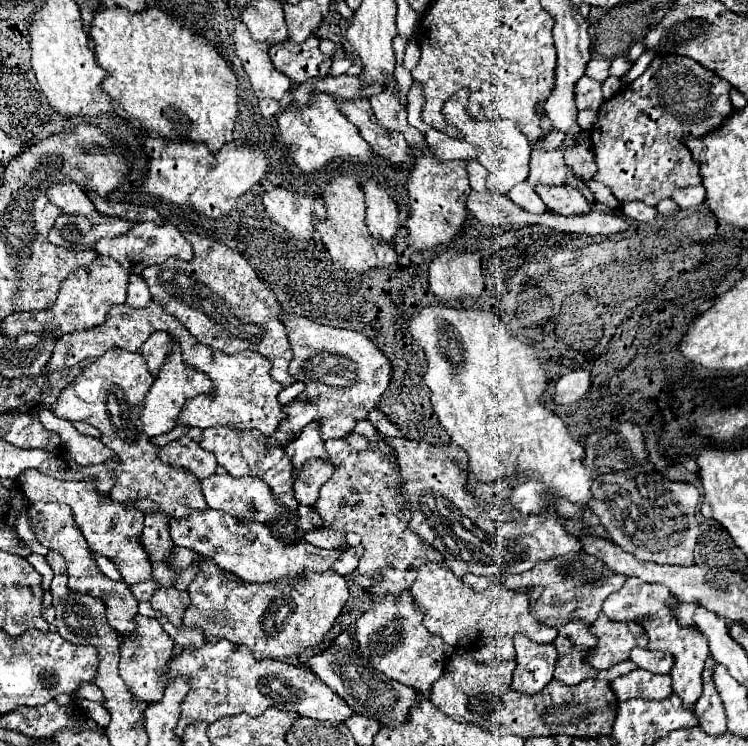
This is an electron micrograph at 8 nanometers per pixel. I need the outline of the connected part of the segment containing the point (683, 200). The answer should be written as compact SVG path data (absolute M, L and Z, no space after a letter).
M697 185L697 187L687 187L687 189L679 189L673 193L671 197L681 209L693 209L697 205L701 205L705 201L705 187Z

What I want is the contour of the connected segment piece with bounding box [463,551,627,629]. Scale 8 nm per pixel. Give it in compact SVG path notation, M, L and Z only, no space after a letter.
M585 551L567 553L567 555L561 555L561 557L551 557L547 561L539 561L533 569L529 569L525 573L515 573L515 575L505 575L505 577L497 577L497 575L483 577L483 575L467 573L463 577L465 585L471 587L473 591L485 591L497 579L503 579L505 587L511 589L511 591L525 589L527 595L529 595L529 601L531 601L529 603L531 615L539 623L559 629L559 627L567 625L567 621L571 621L571 619L585 621L585 623L591 625L597 619L605 597L609 593L617 591L625 583L627 577L609 571L603 561L599 561L593 555L587 555Z

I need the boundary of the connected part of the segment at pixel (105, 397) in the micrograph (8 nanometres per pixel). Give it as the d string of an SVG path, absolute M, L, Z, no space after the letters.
M111 349L95 361L87 363L87 367L75 377L75 383L67 385L57 399L57 417L69 421L85 421L101 431L103 443L115 453L115 459L109 459L105 465L115 471L115 485L109 491L111 499L153 499L159 509L145 515L145 529L141 533L141 543L149 553L149 561L153 565L153 579L131 585L131 593L137 601L147 601L155 589L171 587L175 583L175 573L165 563L165 553L173 547L169 535L171 518L183 519L189 511L205 511L207 501L199 487L199 479L185 467L173 467L171 463L163 463L159 459L159 447L145 435L143 423L139 419L145 403L145 395L155 381L149 371L143 355Z

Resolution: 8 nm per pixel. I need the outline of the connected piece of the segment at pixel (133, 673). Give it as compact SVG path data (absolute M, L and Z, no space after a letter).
M137 613L133 623L135 623L135 631L129 635L123 635L123 641L119 647L121 651L119 675L127 683L131 693L135 693L135 697L143 701L161 701L165 685L159 681L159 675L163 673L163 667L167 665L167 661L173 657L173 641L165 635L161 623L153 617L143 617Z

